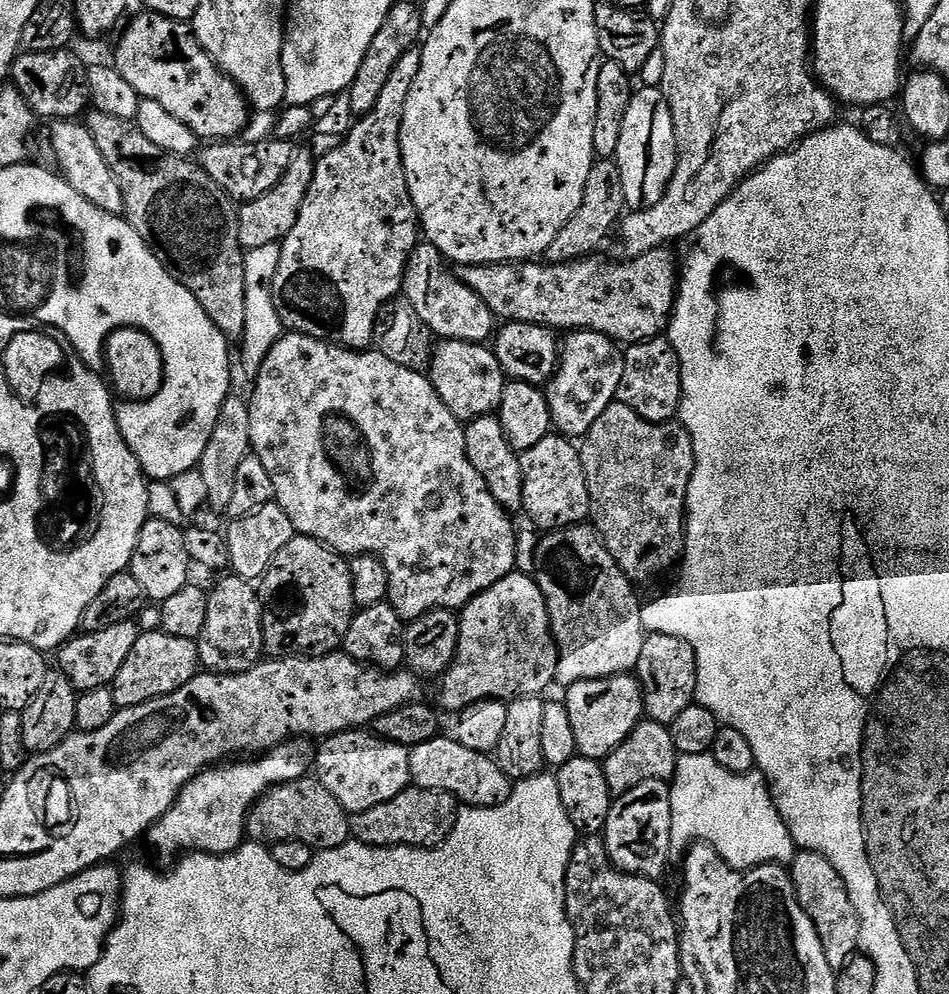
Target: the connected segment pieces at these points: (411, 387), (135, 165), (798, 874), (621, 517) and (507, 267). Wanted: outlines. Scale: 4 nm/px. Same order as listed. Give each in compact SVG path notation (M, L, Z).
M288 332L281 335L280 340L266 354L259 372L254 377L256 385L252 388L252 396L248 400L250 414L251 451L255 459L266 466L270 474L270 482L274 482L276 491L275 503L286 510L290 522L301 536L309 536L333 548L345 558L353 556L376 556L386 566L386 574L390 574L387 603L391 604L400 619L414 622L427 612L435 612L438 608L462 610L482 590L490 590L494 582L502 582L516 567L517 529L512 529L509 513L492 497L482 474L474 470L470 458L466 454L465 425L438 398L432 381L423 371L406 366L398 366L398 362L390 362L378 350L353 350L339 348L337 344L327 344L318 338L310 338L306 334Z
M92 110L87 113L86 123L94 142L98 142L98 150L102 150L102 158L106 158L122 190L123 215L128 227L140 235L142 242L146 242L165 270L178 283L186 286L194 298L198 298L202 310L210 314L214 326L218 326L229 341L239 341L246 326L246 250L238 242L237 205L222 191L218 182L203 172L199 163L154 146L154 142L150 142L150 138L146 138L146 134L142 134L133 121Z
M797 851L790 865L792 881L798 902L806 914L810 914L810 922L814 922L814 930L818 930L818 938L822 938L822 950L826 950L826 962L834 969L846 966L852 956L857 955L860 946L860 919L858 910L854 910L854 902L850 902L850 894L846 890L846 882L842 882L842 874L830 866L826 858L817 852Z
M614 402L579 445L590 490L591 523L629 580L652 580L681 563L688 487L696 455L692 435L679 422L655 424Z
M665 246L655 248L641 256L633 256L631 258L621 259L621 264L607 264L604 260L596 260L595 255L585 256L582 260L571 260L565 264L549 264L547 262L509 262L507 264L462 264L455 269L454 275L457 280L462 281L470 290L474 290L478 294L478 298L482 298L482 302L486 302L486 306L490 306L493 317L499 318L501 321L511 322L513 324L541 324L544 328L559 330L561 333L570 332L597 332L603 336L608 336L615 340L617 345L631 346L633 344L641 344L643 340L655 340L667 329L671 319L672 310L676 306L676 293L678 291L678 260L672 257L671 247Z

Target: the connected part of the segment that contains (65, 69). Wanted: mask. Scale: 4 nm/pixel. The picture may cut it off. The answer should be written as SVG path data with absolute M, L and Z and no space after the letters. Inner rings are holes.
M72 50L21 51L11 66L10 80L35 115L40 118L45 116L48 122L76 120L85 115L90 104L88 68L72 53Z

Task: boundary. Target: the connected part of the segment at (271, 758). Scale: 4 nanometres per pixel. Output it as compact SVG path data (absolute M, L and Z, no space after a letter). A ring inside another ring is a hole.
M293 738L255 758L240 758L237 759L240 760L237 764L224 762L204 769L180 791L176 804L166 810L164 817L148 829L146 841L148 840L149 846L162 859L173 859L172 861L181 854L193 852L221 856L236 851L245 843L248 813L257 800L265 796L271 788L305 779L313 771L314 748L308 744L311 743Z

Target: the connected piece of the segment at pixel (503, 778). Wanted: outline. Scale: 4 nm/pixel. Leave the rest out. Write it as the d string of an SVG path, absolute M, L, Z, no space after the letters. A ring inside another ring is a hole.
M435 736L430 742L414 746L408 754L412 784L426 790L438 790L450 794L461 805L469 808L493 808L502 806L512 793L514 782L501 770L489 753L466 750L454 738Z

